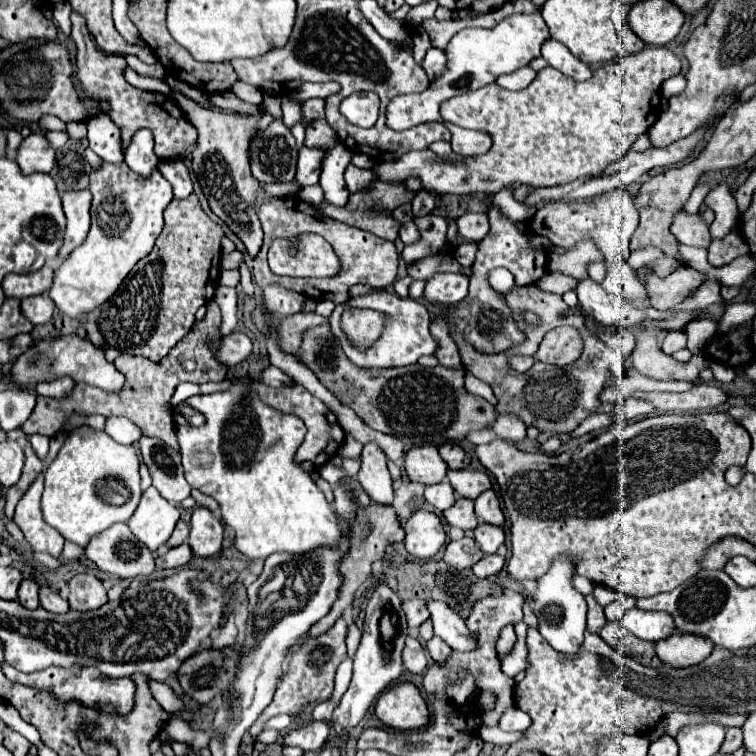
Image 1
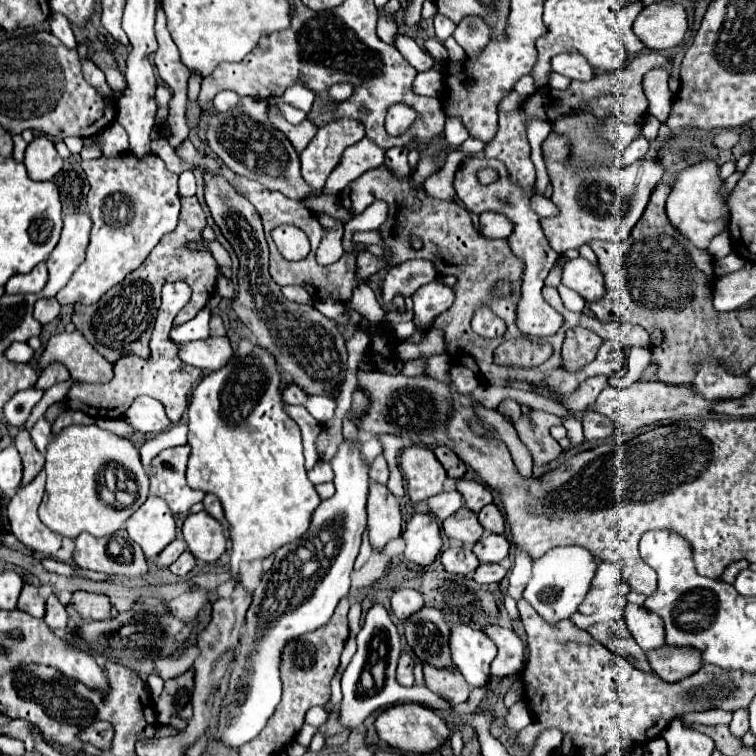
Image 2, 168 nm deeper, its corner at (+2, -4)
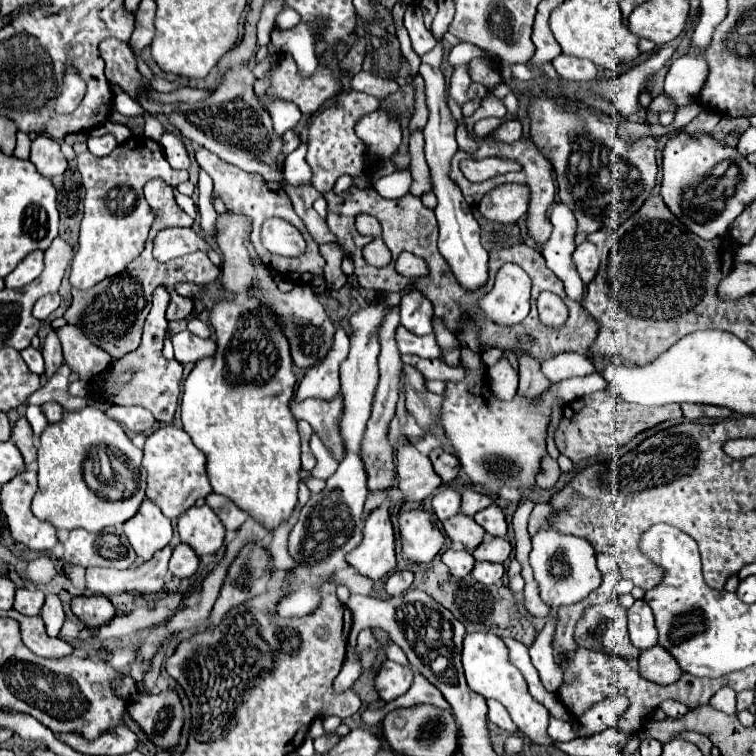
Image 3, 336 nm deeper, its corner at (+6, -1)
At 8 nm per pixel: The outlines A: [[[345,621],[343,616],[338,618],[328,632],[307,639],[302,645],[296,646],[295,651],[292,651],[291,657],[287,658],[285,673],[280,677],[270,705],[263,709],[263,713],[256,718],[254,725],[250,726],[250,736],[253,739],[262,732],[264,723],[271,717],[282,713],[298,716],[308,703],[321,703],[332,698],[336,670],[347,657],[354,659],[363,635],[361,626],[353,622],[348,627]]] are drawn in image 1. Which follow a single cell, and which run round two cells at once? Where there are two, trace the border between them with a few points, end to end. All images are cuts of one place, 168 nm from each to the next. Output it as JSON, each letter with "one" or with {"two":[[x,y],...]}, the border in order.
{"A":{"two":[[348,627],[344,636],[348,656]]}}

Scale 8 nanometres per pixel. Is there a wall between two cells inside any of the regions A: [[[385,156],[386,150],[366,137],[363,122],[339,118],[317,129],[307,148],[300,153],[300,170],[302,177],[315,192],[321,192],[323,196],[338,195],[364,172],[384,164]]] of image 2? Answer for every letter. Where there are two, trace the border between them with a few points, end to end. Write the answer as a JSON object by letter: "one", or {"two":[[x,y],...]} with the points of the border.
{"A":{"two":[[365,137],[350,145],[342,153],[337,164],[325,180],[325,185],[321,191]]}}

